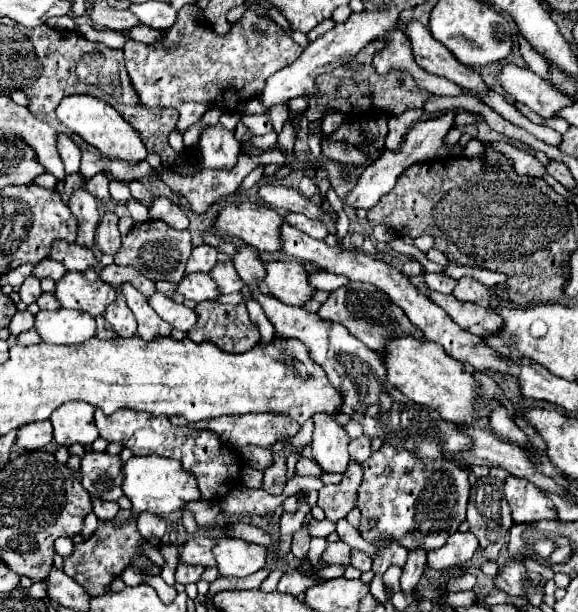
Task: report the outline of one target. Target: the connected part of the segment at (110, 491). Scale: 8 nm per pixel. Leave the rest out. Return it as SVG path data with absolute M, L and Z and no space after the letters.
M87 452L81 458L81 484L87 492L103 500L117 500L123 496L121 484L121 462L119 456L105 452Z

